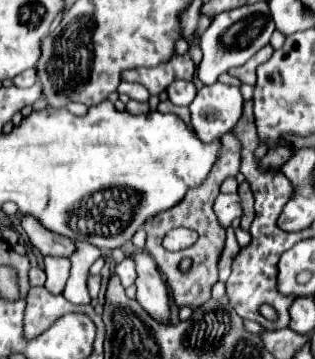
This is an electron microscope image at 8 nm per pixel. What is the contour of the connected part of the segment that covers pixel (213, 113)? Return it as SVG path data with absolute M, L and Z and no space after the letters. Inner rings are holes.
M215 82L211 86L203 86L195 100L189 104L191 110L191 126L211 142L233 130L243 112L243 98L237 86L227 86Z

